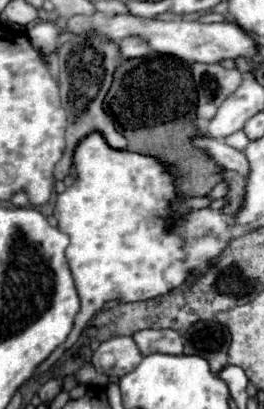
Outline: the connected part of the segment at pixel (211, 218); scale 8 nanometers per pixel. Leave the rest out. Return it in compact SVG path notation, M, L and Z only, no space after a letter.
M91 132L87 138L83 138L83 142L79 142L73 156L73 166L77 178L73 186L57 196L53 214L59 222L59 230L63 230L63 234L71 238L71 244L67 248L67 260L81 298L81 310L67 340L37 368L37 374L47 372L59 360L59 356L79 340L87 322L103 308L105 302L139 302L165 296L173 288L203 276L217 260L223 258L233 238L231 224L227 222L223 210L201 208L187 214L175 212L173 204L183 202L183 196L177 192L175 186L177 174L171 172L169 166L155 156L115 150L107 144L101 132Z

